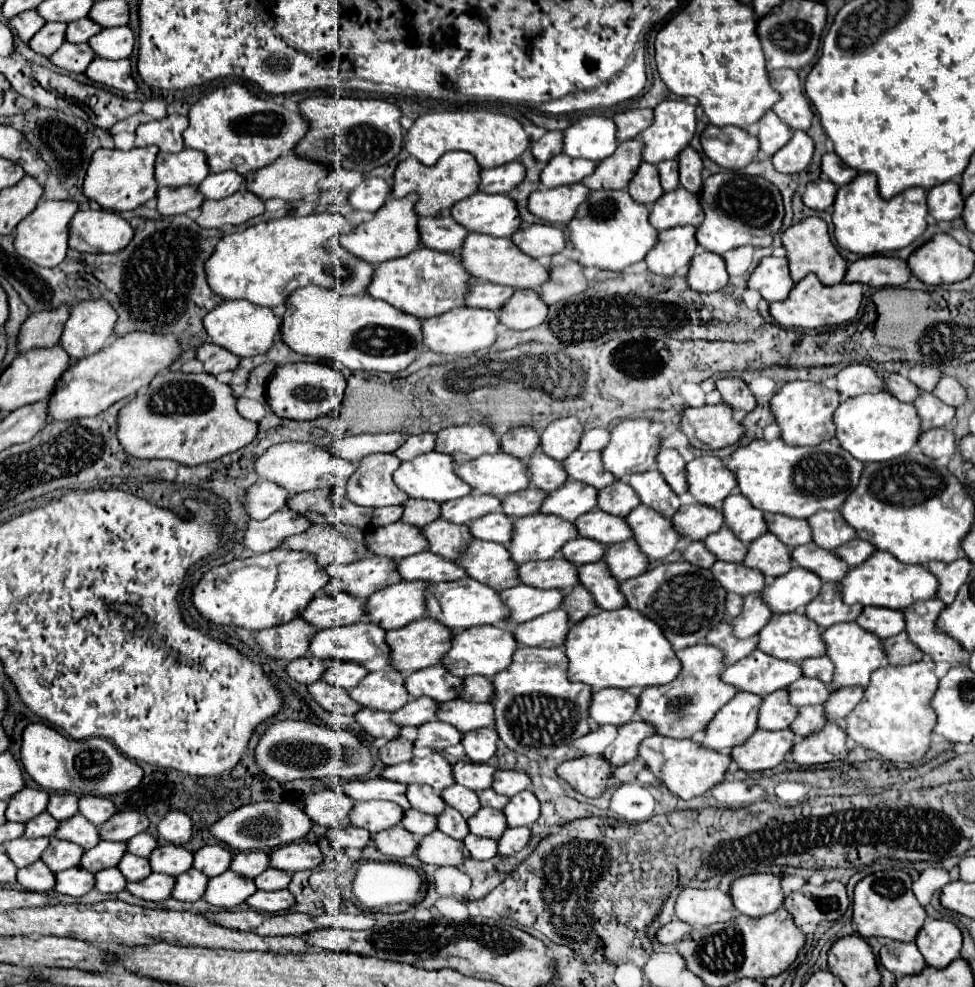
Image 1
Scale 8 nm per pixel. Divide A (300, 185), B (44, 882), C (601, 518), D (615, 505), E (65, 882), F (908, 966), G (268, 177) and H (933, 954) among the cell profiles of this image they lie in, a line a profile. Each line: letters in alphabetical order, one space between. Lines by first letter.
A G
B
C
D
E
F
H

